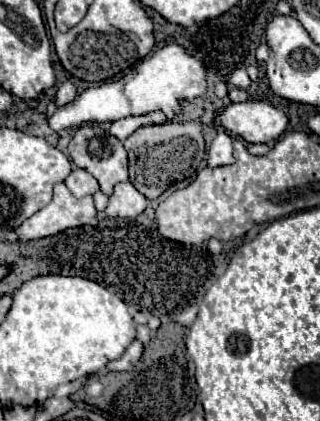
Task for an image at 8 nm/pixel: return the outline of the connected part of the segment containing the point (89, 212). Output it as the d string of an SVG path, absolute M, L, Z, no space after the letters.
M65 184L55 186L55 196L47 204L47 210L39 210L33 214L23 226L19 226L17 234L21 240L37 240L45 236L55 236L67 228L85 226L97 216L93 196L75 198Z

